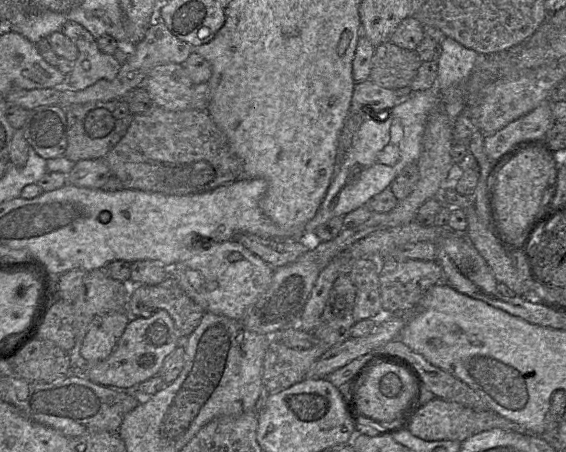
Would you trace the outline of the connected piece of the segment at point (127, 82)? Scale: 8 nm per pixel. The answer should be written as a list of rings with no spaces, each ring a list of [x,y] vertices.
[[[154,18],[154,21],[147,28],[143,39],[132,47],[130,57],[121,65],[117,75],[113,79],[101,79],[84,90],[62,87],[60,89],[58,105],[69,107],[88,102],[125,99],[131,91],[144,84],[149,71],[153,67],[171,62],[182,64],[192,52],[192,45],[173,35],[161,19]]]

